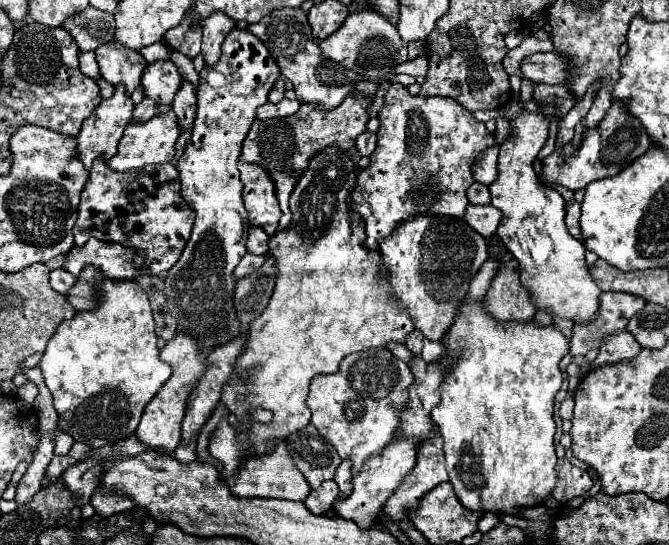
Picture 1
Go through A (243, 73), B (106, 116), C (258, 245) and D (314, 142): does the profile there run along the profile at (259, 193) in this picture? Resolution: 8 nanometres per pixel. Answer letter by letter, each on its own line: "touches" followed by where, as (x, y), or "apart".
A: touches (241, 193)
B: apart
C: touches (262, 229)
D: touches (270, 179)

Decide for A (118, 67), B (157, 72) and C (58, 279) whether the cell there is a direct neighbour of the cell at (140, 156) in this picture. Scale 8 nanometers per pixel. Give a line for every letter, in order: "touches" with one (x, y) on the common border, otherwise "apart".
A: apart
B: touches (163, 113)
C: apart

